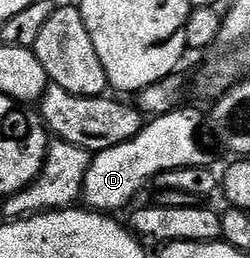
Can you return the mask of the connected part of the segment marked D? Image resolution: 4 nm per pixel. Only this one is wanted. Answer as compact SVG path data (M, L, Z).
M176 108L168 114L152 117L127 143L96 153L85 176L82 201L96 212L123 210L160 174L177 168L207 166L207 154L199 143L199 114L183 109Z

